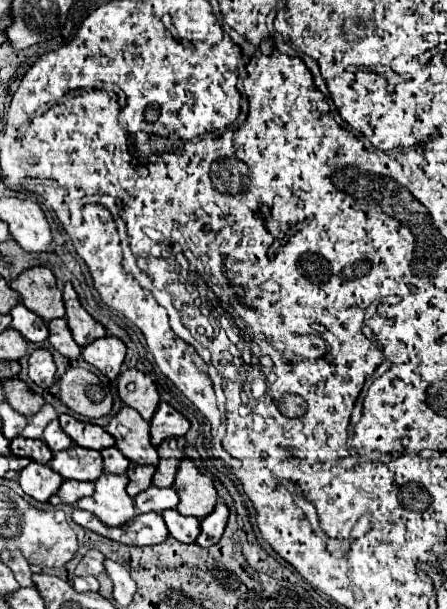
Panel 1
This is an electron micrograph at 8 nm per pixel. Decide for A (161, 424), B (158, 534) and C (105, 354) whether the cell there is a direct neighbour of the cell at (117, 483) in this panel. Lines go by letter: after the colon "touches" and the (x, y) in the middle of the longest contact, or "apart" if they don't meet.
A: apart
B: touches (103, 522)
C: apart

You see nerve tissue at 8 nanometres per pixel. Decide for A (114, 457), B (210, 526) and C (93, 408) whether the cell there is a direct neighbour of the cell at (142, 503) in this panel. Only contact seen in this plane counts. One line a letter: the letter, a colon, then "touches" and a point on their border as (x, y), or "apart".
A: apart
B: apart
C: apart

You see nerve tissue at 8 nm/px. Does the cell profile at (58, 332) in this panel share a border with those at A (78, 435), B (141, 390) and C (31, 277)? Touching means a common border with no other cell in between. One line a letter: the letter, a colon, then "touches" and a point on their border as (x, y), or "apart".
A: apart
B: apart
C: touches (55, 318)

